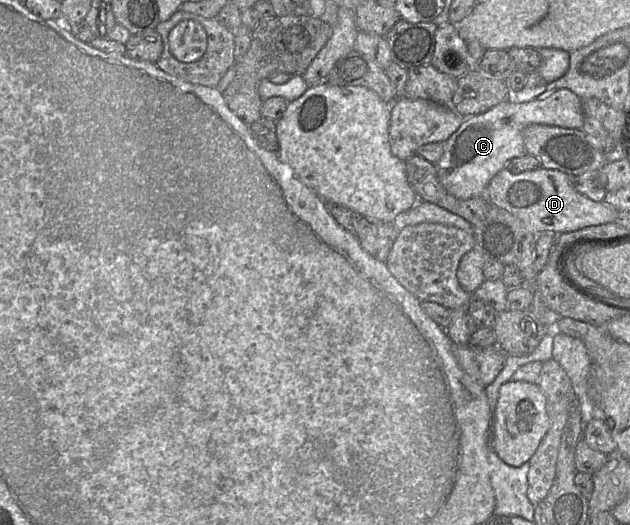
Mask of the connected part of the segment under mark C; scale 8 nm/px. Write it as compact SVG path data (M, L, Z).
M560 89L544 99L521 100L511 97L485 113L465 117L459 129L444 142L444 154L438 164L438 177L445 189L461 200L485 195L491 179L506 163L526 155L523 130L530 124L581 129L584 124L583 101L574 92Z

